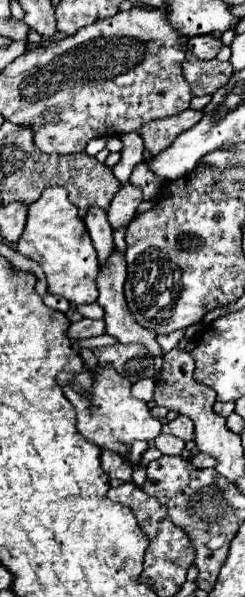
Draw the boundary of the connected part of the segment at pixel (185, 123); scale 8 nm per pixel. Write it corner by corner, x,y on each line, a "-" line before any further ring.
185,109
183,113
173,115
173,117
153,119
149,123
141,125
141,129
137,129
137,133
143,137
145,149
149,149
153,155
157,155
165,147
169,147
179,133
193,127
201,119
201,115
203,115
201,111

